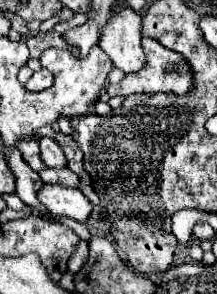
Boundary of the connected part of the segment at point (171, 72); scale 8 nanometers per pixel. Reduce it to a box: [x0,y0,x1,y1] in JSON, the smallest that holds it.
[107,38,195,96]

